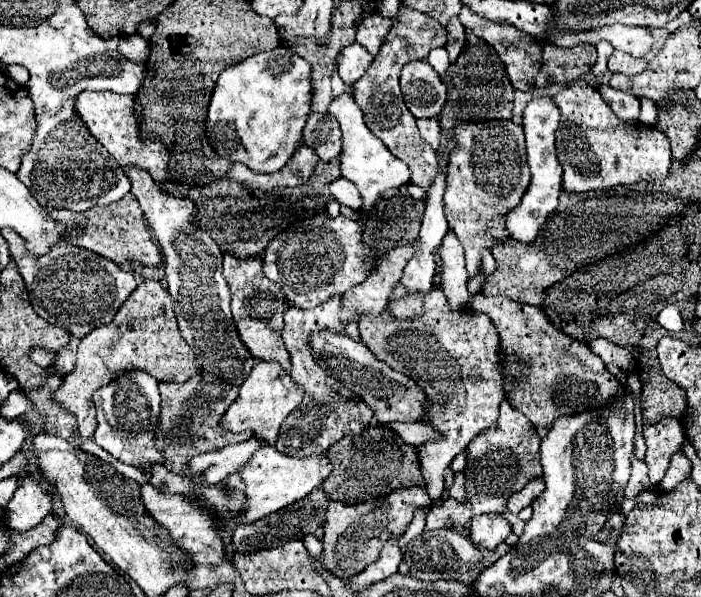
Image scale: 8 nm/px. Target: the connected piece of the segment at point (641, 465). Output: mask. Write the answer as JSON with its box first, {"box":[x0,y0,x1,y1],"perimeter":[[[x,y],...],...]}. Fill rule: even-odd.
{"box":[626,457,656,497],"perimeter":[[[634,457],[632,459],[632,475],[630,475],[630,481],[628,481],[626,497],[636,497],[642,491],[642,487],[648,487],[650,491],[656,489],[656,487],[652,487],[652,483],[648,479],[648,467],[646,467],[646,463]]]}

